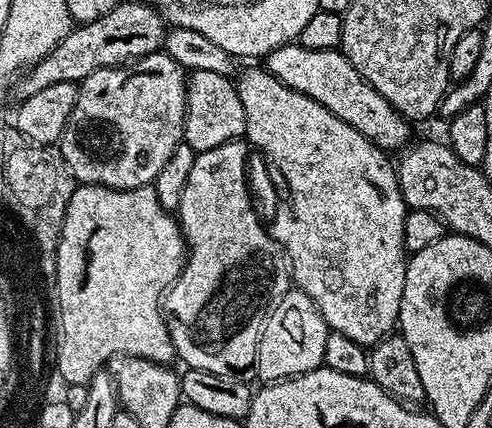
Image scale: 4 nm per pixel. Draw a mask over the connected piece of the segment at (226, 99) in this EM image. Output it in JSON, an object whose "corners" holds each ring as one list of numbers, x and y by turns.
{"corners":[[190,70,187,79,187,106,183,120,183,141,193,147,196,153,204,153,221,143,240,140,245,134,245,107,241,107,241,95,236,82,231,77,217,75,217,71]]}

